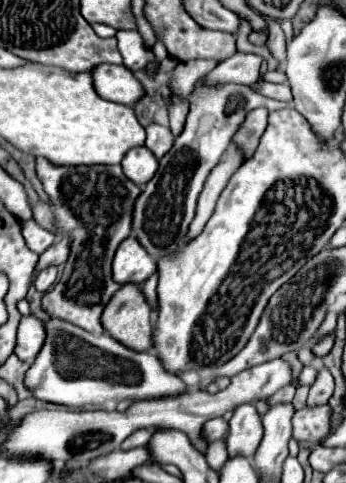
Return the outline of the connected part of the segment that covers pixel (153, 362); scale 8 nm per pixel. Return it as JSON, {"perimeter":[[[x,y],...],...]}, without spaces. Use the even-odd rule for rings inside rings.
{"perimeter":[[[49,318],[45,322],[47,340],[39,356],[27,370],[25,384],[33,396],[45,402],[63,404],[69,408],[101,406],[105,400],[145,400],[159,396],[173,396],[187,386],[169,374],[155,352],[133,352],[113,340],[109,334],[91,334],[65,320]]]}

